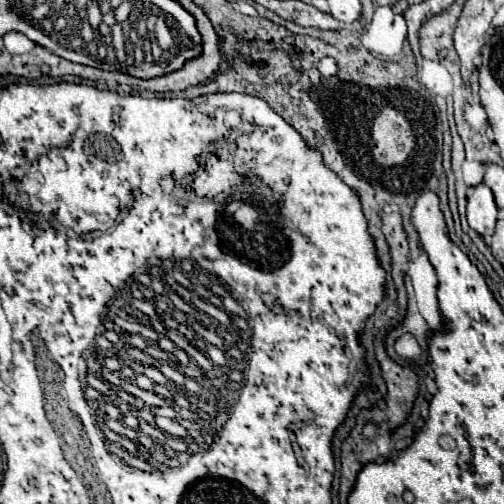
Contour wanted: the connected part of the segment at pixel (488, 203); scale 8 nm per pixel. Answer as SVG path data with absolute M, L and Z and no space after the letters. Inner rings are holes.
M485 183L469 189L467 221L469 221L469 227L485 239L489 239L495 233L497 205L491 189Z

